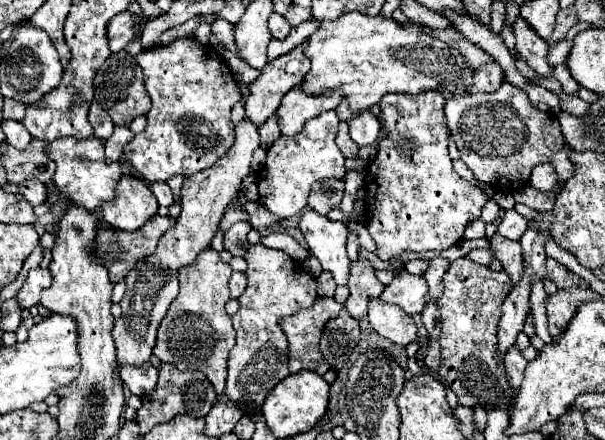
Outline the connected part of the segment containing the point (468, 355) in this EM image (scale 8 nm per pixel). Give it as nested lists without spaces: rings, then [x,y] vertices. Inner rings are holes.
[[[457,258],[445,272],[445,294],[437,306],[441,310],[441,366],[437,374],[457,394],[461,406],[483,406],[487,412],[507,410],[511,414],[515,394],[505,378],[505,362],[497,362],[497,322],[501,304],[511,290],[511,278],[505,270],[493,272],[469,258]]]

